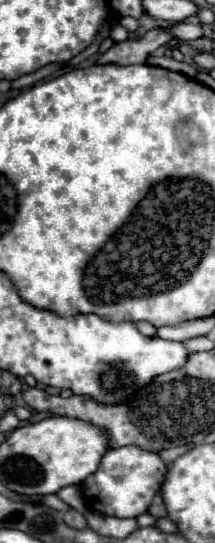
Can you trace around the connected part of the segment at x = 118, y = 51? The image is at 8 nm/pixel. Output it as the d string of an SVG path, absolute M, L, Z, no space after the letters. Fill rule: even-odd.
M156 28L146 32L142 38L130 38L126 42L118 42L114 44L106 54L102 54L100 64L120 64L120 66L128 66L128 64L144 64L146 58L160 48L162 44L170 42L174 36L170 34L168 28Z

